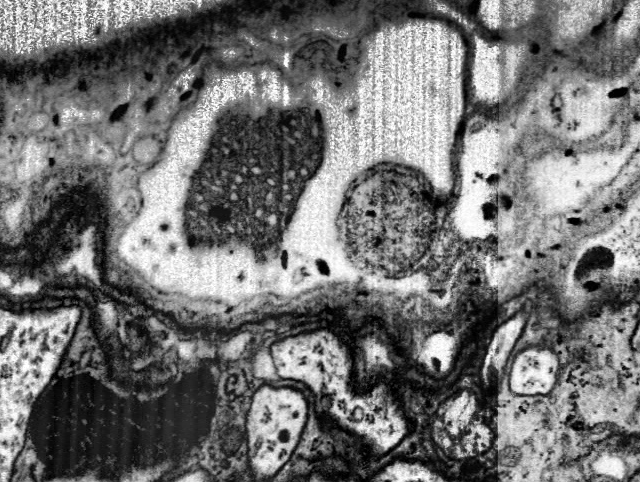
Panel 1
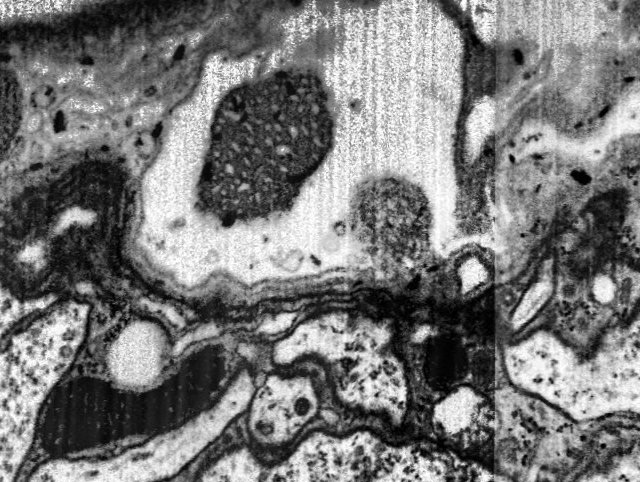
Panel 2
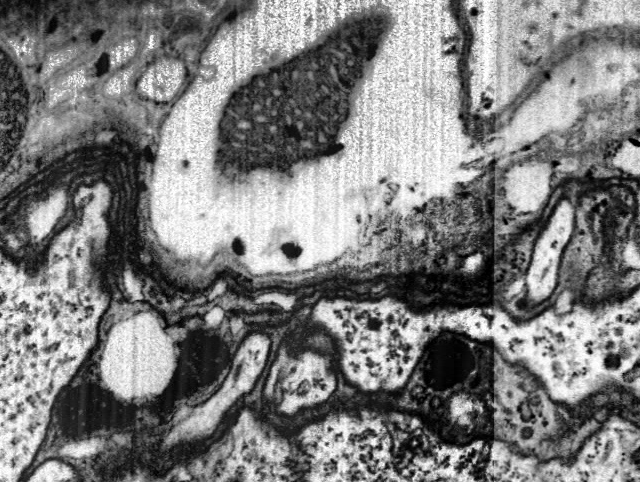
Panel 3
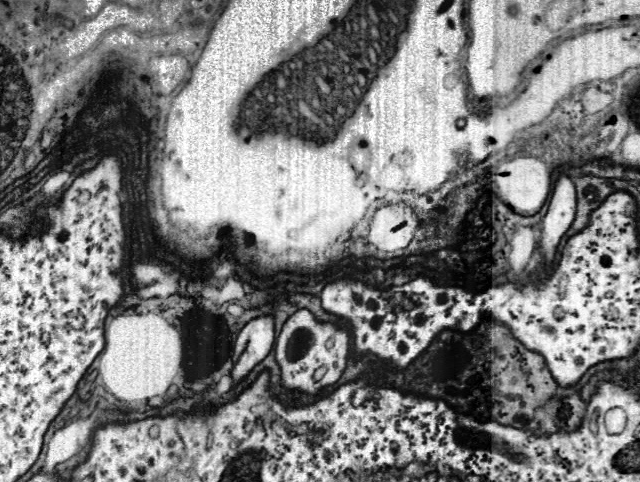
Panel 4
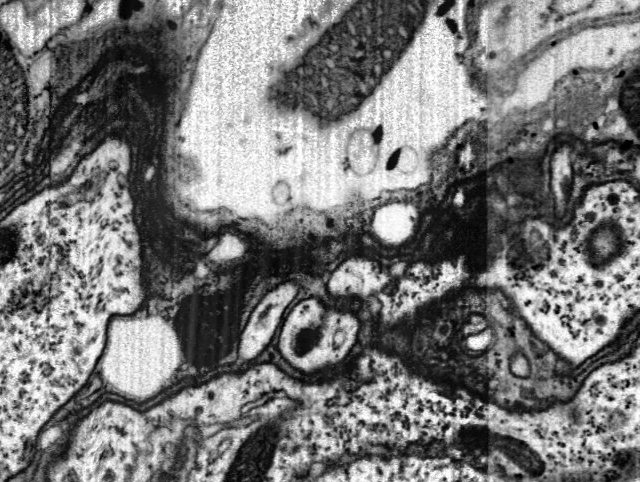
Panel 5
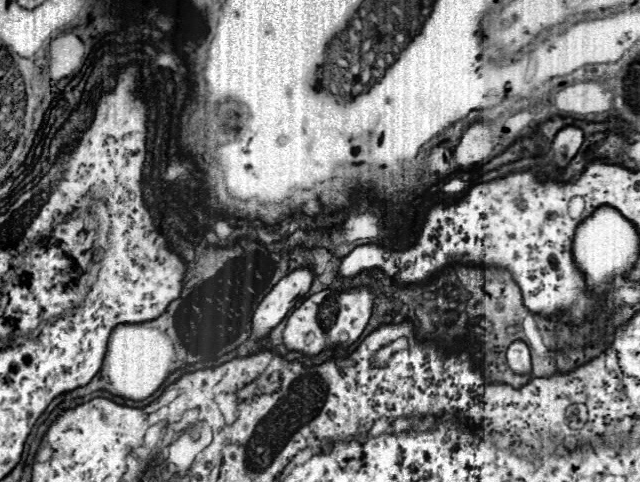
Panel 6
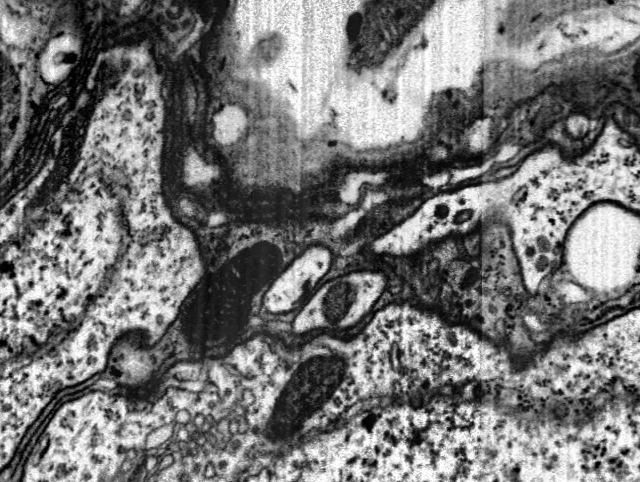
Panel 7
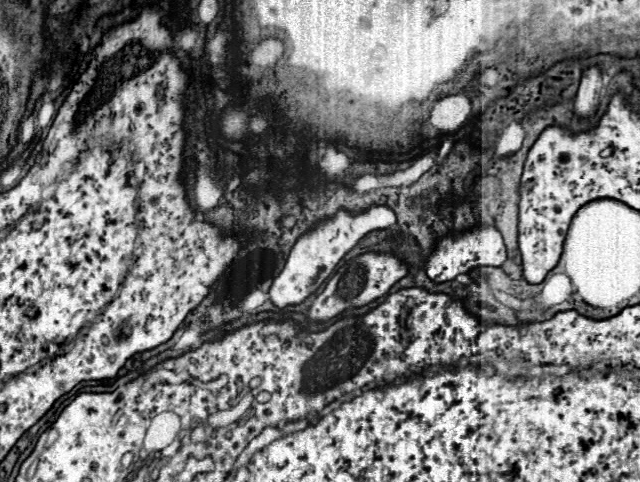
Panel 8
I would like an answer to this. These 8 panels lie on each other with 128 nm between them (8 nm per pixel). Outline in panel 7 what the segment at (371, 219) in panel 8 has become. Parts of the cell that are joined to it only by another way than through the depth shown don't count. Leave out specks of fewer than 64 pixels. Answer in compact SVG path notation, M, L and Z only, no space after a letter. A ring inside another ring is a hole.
M310 246L304 250L304 254L300 254L298 258L292 260L292 264L272 282L272 286L268 288L268 292L264 294L264 300L262 300L262 308L268 312L268 314L286 314L290 310L296 310L302 306L302 302L314 292L316 284L326 276L326 272L330 270L330 264L332 264L334 256L328 248L324 246Z

